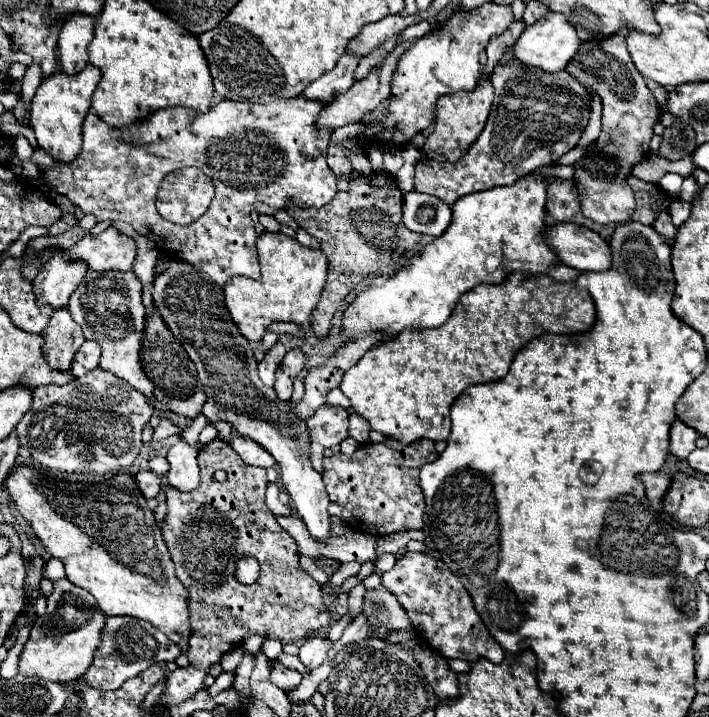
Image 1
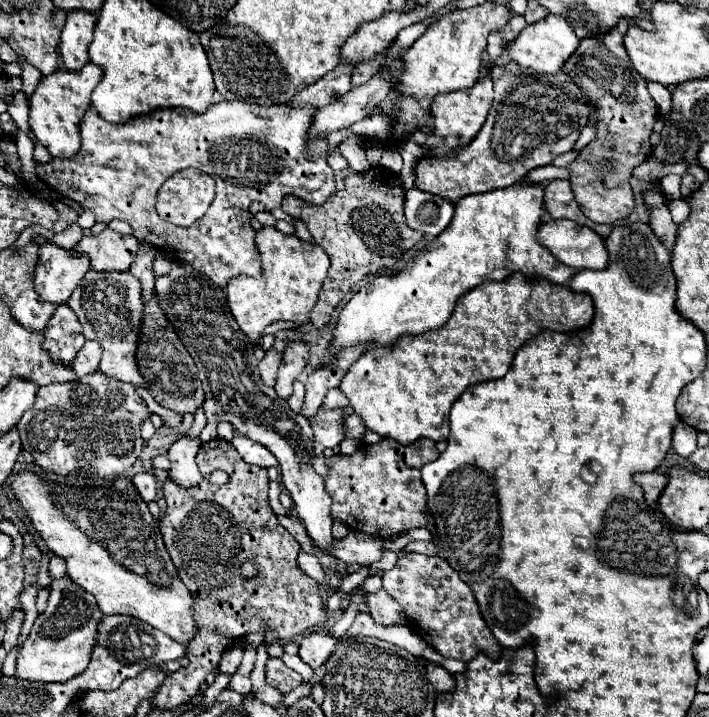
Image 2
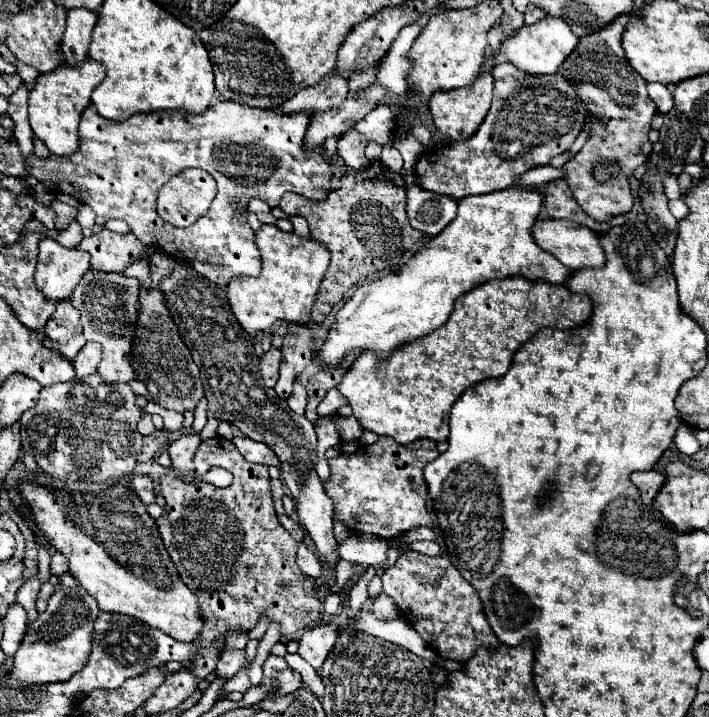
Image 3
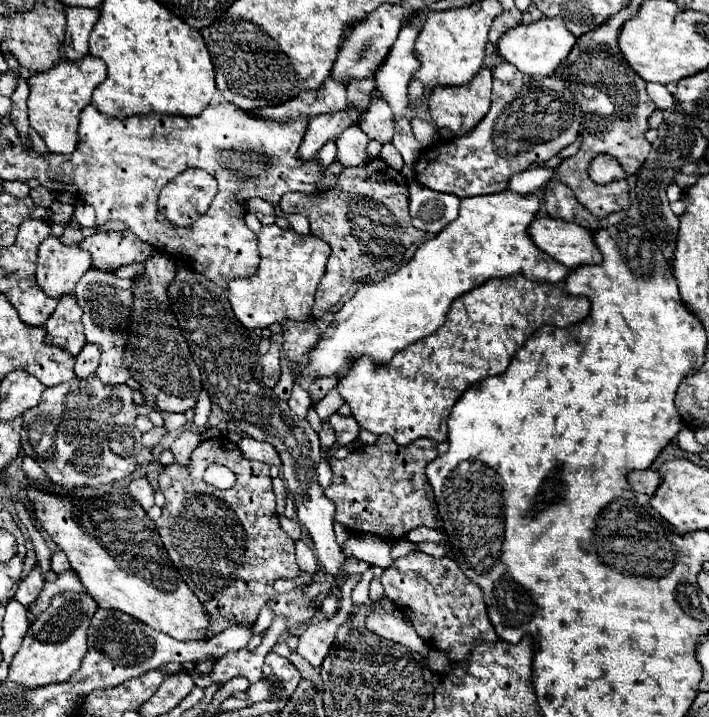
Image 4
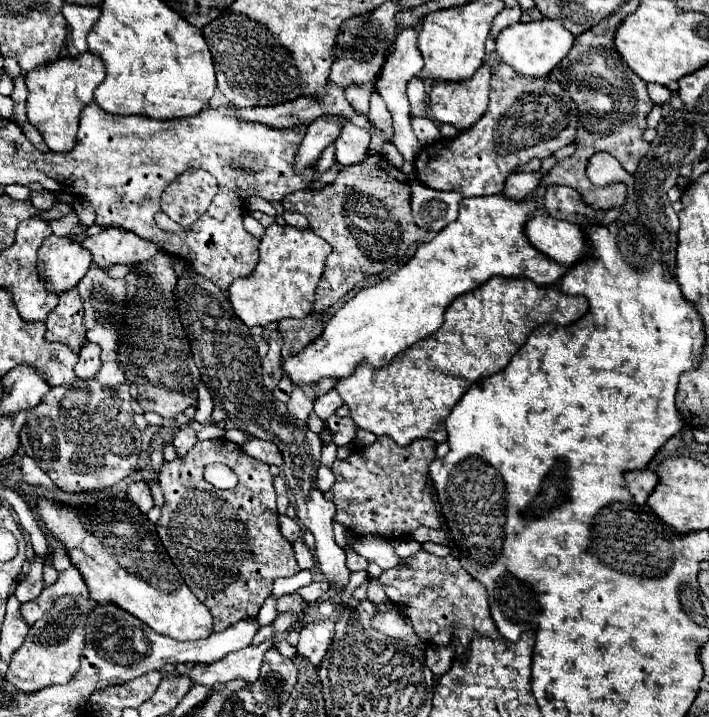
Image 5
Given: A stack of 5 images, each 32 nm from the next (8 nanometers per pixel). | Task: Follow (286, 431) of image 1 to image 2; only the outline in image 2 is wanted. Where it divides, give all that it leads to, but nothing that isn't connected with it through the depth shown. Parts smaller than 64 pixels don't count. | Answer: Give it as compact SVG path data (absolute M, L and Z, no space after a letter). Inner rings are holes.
M174 262L172 270L166 276L160 276L156 280L156 294L160 298L160 306L164 308L168 320L174 324L178 338L182 340L182 344L188 348L190 356L194 358L194 364L198 366L198 376L200 382L204 386L206 392L206 402L204 402L204 412L208 418L206 428L200 434L202 442L208 442L212 438L216 438L216 424L226 420L230 422L236 432L248 436L250 440L256 440L260 444L264 444L280 462L280 480L286 486L286 490L290 492L294 506L296 506L296 514L302 520L302 524L306 526L310 538L314 540L314 544L328 554L328 548L332 546L334 538L332 538L332 514L330 514L330 506L332 500L324 490L324 480L320 480L320 476L316 474L314 466L312 466L312 426L310 422L302 416L302 414L294 414L288 406L286 400L280 400L274 392L274 388L266 388L260 380L260 376L254 374L252 368L252 360L254 360L254 344L248 340L248 336L244 336L244 332L240 332L240 326L236 324L236 320L230 314L230 308L226 304L226 296L224 290L220 286L216 286L214 282L210 282L206 276L202 276L200 272L196 272L190 264L184 262Z

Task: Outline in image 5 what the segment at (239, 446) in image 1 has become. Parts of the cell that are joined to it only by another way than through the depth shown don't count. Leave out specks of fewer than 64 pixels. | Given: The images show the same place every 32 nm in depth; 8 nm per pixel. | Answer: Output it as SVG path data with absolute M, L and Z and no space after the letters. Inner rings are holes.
M250 438L248 444L242 448L248 456L256 458L256 460L262 460L266 464L276 464L276 466L282 466L284 458L280 456L280 448L276 448L276 444L272 442L266 442L266 440L256 440L256 438Z

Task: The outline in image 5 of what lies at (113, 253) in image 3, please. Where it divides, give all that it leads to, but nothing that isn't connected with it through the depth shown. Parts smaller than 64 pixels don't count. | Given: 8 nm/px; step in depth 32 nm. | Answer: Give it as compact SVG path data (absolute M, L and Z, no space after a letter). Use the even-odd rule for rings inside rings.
M116 226L100 230L94 236L88 236L82 242L82 246L90 250L92 260L98 266L134 264L134 262L144 262L156 254L164 254L160 246L136 236L134 232Z

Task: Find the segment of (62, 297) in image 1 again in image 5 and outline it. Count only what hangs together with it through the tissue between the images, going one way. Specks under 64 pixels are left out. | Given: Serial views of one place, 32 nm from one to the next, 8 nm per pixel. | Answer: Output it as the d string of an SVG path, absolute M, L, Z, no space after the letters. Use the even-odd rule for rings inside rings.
M50 234L40 246L40 276L54 292L74 288L92 264L92 256L78 240Z

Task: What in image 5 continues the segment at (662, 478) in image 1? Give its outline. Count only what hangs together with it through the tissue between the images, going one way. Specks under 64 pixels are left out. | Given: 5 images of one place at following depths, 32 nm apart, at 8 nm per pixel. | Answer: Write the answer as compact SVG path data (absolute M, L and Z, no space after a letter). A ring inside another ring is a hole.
M644 468L644 470L628 470L628 472L624 472L624 480L626 480L626 488L628 488L632 500L636 504L640 504L640 506L646 504L646 498L654 490L654 486L658 484L656 472L648 470L648 468Z

